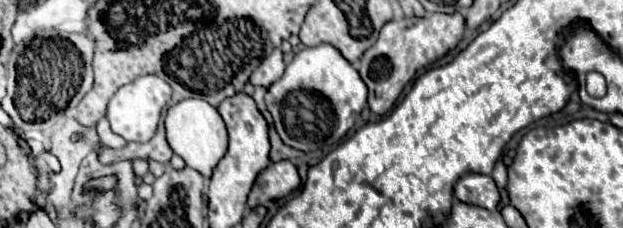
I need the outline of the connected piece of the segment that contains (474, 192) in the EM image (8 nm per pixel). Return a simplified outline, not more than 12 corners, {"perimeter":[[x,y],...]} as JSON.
{"perimeter":[[468,173],[454,191],[462,203],[494,211],[498,187],[488,175]]}

